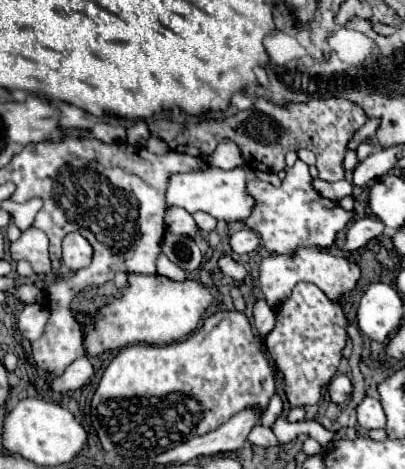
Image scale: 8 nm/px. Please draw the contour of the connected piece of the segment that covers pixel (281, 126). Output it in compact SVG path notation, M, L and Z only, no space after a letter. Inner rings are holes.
M258 98L252 108L238 112L222 122L200 122L192 126L182 126L168 120L152 120L150 134L164 140L170 150L184 152L190 156L210 156L218 142L232 140L242 152L246 166L260 172L284 170L284 156L290 150L308 148L316 154L316 166L320 178L326 182L336 182L344 178L342 158L346 154L346 142L364 124L364 110L350 100L330 98L330 100L310 100L306 104L288 104L280 108L266 98Z

